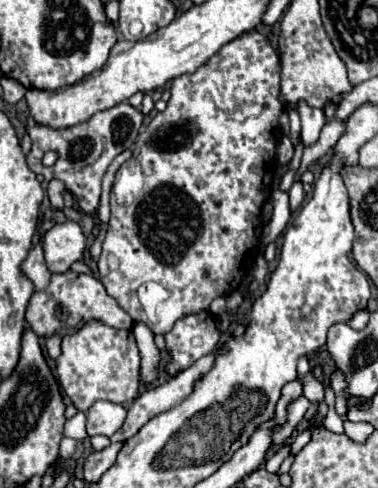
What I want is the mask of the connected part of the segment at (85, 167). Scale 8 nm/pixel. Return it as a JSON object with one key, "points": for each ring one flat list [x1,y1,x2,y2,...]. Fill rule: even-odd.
{"points":[[121,102,109,110,97,112,91,120,77,124,73,128,67,128,67,130,53,130,47,126,29,124,27,132,33,140,33,146,31,146,31,152,27,154,27,166,35,174,43,174,45,180,51,180,51,178,61,180,65,184,67,192,71,192,75,196,79,208,85,214,95,214,99,208,101,178,103,178,105,170,117,154,133,148,137,132,141,128,141,122,143,122,143,114,139,110,135,110,131,104],[47,150,59,152,59,160,51,168,41,164,43,152,47,152]]}

